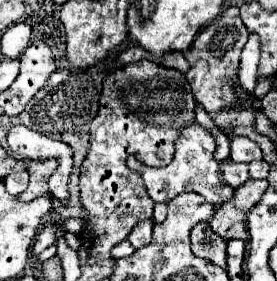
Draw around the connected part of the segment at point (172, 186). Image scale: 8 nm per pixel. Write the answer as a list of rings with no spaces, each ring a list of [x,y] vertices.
[[[191,122],[179,130],[179,138],[175,140],[175,156],[169,166],[165,168],[147,168],[134,156],[129,156],[127,165],[132,170],[139,170],[149,196],[153,202],[169,202],[181,192],[197,192],[211,204],[221,204],[223,200],[231,198],[233,188],[223,184],[223,178],[219,176],[219,162],[213,158],[215,152],[215,136],[201,124]]]

